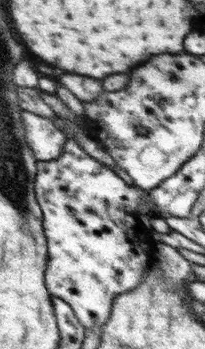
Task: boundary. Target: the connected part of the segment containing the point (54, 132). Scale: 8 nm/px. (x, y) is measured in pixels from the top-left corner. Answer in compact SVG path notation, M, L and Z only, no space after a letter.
M22 112L25 139L38 161L55 160L63 154L67 135L55 126L53 119Z

